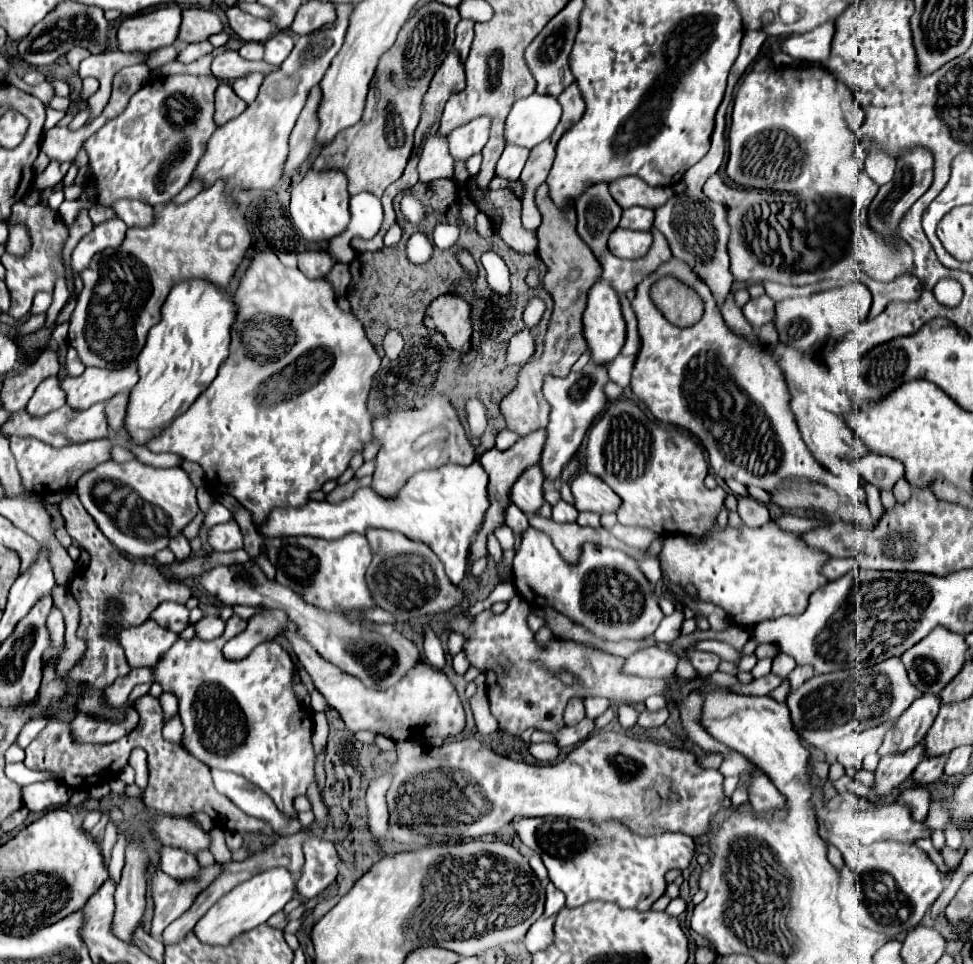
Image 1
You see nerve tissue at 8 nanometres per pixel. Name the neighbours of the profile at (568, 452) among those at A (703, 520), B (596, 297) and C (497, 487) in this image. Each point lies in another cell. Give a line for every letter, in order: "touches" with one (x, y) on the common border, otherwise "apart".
A: touches (595, 420)
B: touches (598, 363)
C: touches (544, 444)

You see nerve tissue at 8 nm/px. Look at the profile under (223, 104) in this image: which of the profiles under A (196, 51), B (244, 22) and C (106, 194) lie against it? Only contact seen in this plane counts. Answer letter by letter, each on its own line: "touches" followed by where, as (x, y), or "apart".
A: apart
B: apart
C: touches (213, 105)

